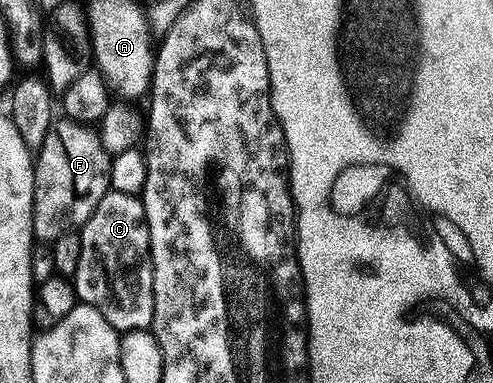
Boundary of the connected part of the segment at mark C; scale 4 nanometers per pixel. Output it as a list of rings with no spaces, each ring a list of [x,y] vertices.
[[[110,189],[99,200],[93,214],[80,227],[82,252],[76,274],[71,278],[73,289],[84,305],[103,312],[118,332],[149,330],[153,325],[153,261],[149,258],[149,226],[145,223],[145,204],[138,195]]]

